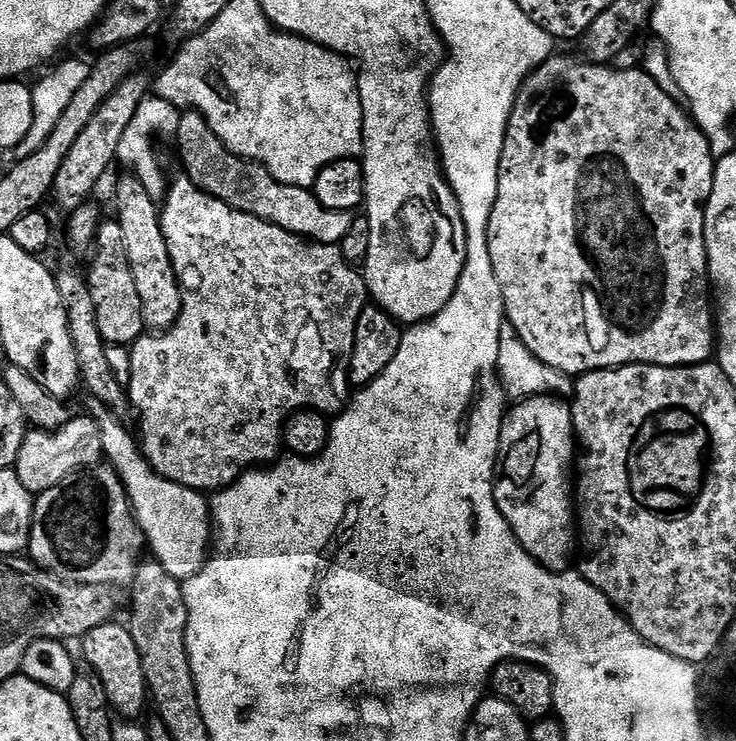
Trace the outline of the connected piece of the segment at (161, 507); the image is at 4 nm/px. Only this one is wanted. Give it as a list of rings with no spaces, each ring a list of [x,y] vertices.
[[[107,410],[99,414],[103,455],[110,467],[119,474],[128,499],[132,501],[136,524],[144,536],[147,551],[160,563],[162,570],[170,574],[170,578],[181,582],[194,578],[194,574],[202,571],[207,564],[210,545],[214,540],[209,497],[203,491],[187,488],[178,482],[170,482],[165,476],[159,476],[145,460],[137,437],[133,433],[131,436],[124,429],[125,421]]]

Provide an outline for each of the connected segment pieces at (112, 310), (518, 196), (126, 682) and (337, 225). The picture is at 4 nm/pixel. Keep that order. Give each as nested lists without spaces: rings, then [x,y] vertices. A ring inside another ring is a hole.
[[[116,218],[105,219],[96,231],[92,265],[86,271],[90,298],[94,298],[94,310],[98,310],[98,334],[102,334],[104,343],[111,346],[123,344],[131,346],[145,335],[146,329],[142,318],[141,299],[131,274],[130,262],[127,261],[126,243],[122,238],[122,227]]]
[[[549,58],[531,72],[520,85],[520,93],[512,104],[512,113],[508,119],[508,129],[504,139],[504,149],[498,170],[498,194],[494,198],[494,206],[490,214],[488,227],[488,245],[490,246],[490,262],[494,266],[494,278],[498,278],[498,286],[502,290],[504,299],[504,314],[507,323],[514,326],[518,338],[530,351],[535,354],[546,366],[559,372],[565,372],[570,377],[579,378],[586,372],[598,372],[606,368],[620,368],[624,364],[654,364],[662,368],[686,368],[697,366],[703,360],[713,359],[714,356],[714,304],[710,299],[710,281],[708,278],[708,255],[706,254],[706,238],[704,237],[704,207],[712,193],[712,183],[716,173],[716,160],[713,157],[708,139],[704,131],[696,125],[691,115],[665,91],[652,81],[643,70],[625,70],[620,66],[605,66],[602,64],[587,63],[583,59],[556,60]]]
[[[94,631],[83,637],[84,660],[89,669],[95,672],[96,677],[104,687],[103,699],[120,715],[119,719],[124,722],[136,722],[144,712],[144,704],[149,703],[148,683],[142,670],[142,658],[138,654],[138,646],[132,642],[131,631],[108,632]]]
[[[181,111],[174,143],[184,163],[183,175],[194,181],[198,188],[232,208],[257,216],[314,244],[339,245],[340,240],[346,238],[350,231],[353,213],[326,210],[326,206],[322,206],[322,202],[318,202],[316,195],[309,189],[278,182],[261,164],[236,156],[218,139],[214,130],[210,130],[206,118],[200,112]]]

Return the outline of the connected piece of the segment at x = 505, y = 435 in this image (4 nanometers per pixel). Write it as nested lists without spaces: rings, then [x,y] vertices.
[[[533,396],[530,400],[519,401],[515,405],[516,409],[509,411],[504,418],[504,425],[500,431],[500,454],[498,457],[498,471],[494,477],[494,491],[496,493],[496,505],[498,510],[506,518],[510,530],[516,536],[516,540],[527,550],[532,559],[537,560],[549,572],[561,573],[569,567],[572,560],[572,543],[575,545],[578,540],[578,524],[574,519],[574,484],[568,475],[574,472],[574,456],[572,460],[572,451],[575,453],[578,448],[577,441],[574,439],[574,429],[572,426],[571,407],[563,399],[554,396]]]

